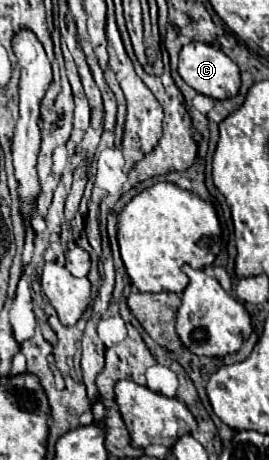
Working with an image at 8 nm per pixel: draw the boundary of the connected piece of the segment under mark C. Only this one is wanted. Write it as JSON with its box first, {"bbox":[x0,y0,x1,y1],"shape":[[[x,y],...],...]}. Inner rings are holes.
{"bbox":[179,43,241,101],"shape":[[[189,43],[181,49],[179,75],[197,93],[219,101],[235,97],[241,85],[237,65],[205,43]]]}

